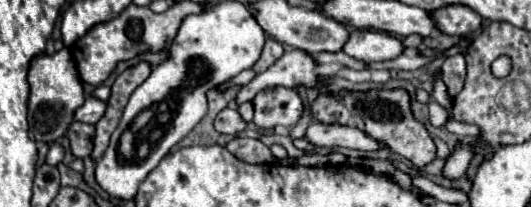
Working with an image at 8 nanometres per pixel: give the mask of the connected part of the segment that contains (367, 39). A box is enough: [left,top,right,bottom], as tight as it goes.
[344,30,404,64]

